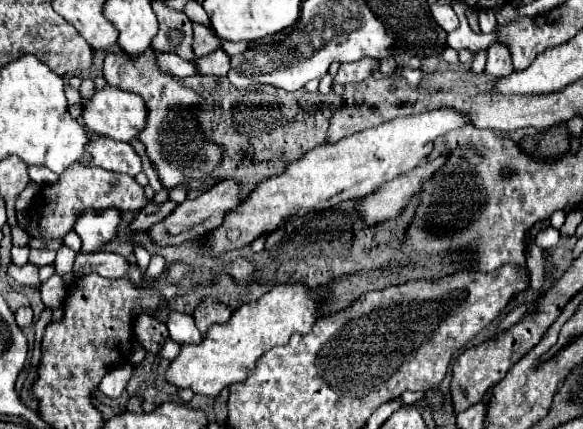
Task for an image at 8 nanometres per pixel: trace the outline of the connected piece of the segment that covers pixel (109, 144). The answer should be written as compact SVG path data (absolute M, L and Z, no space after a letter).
M90 137L86 145L86 153L90 155L88 159L82 159L82 165L96 165L106 171L114 173L128 173L136 177L142 171L142 159L136 153L136 149L130 143L124 141L114 141L110 137Z

